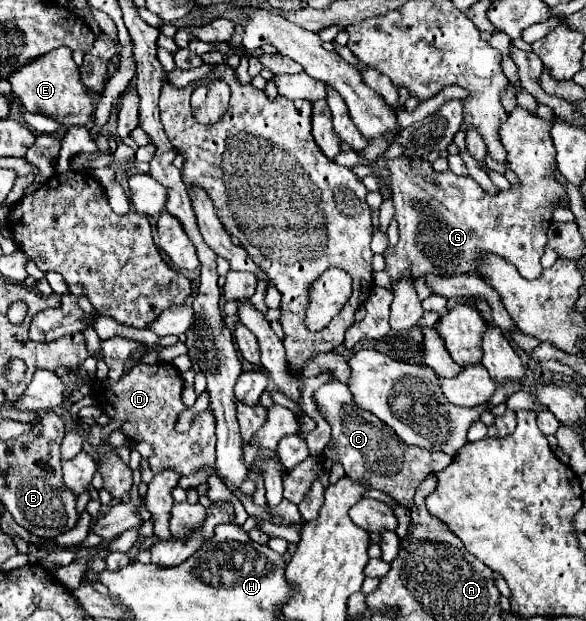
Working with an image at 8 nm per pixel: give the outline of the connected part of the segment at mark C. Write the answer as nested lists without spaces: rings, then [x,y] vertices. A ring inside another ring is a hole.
[[[329,382],[315,392],[319,412],[327,418],[333,428],[333,448],[323,450],[323,458],[329,462],[339,462],[345,474],[355,482],[367,482],[367,486],[381,490],[399,504],[411,508],[413,494],[417,486],[425,480],[429,472],[441,472],[451,464],[451,456],[443,452],[431,452],[419,446],[409,446],[399,440],[391,428],[387,428],[377,416],[363,412],[343,382]]]

